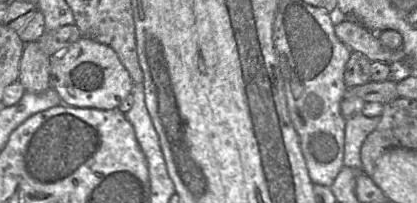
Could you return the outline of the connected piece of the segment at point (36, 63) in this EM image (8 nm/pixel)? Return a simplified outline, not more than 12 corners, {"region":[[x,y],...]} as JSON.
{"region":[[25,43],[19,81],[27,92],[51,87],[50,57]]}

